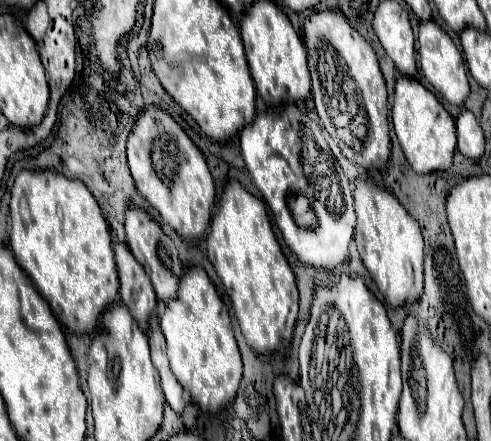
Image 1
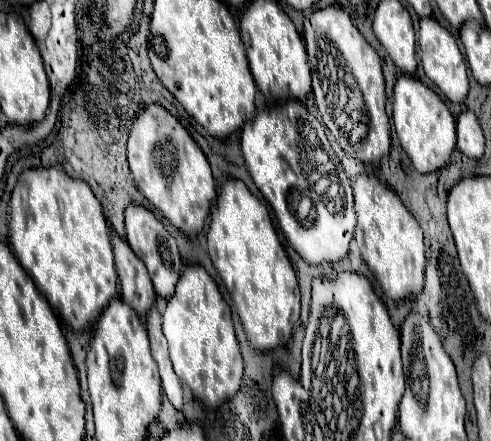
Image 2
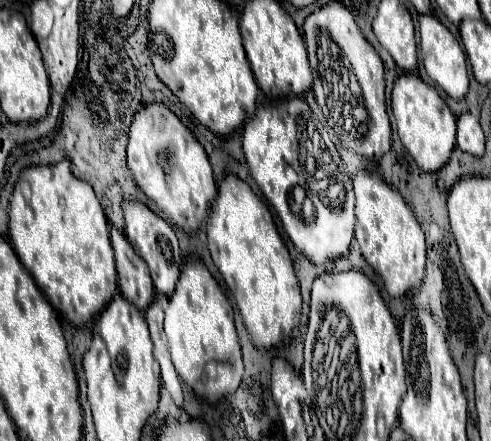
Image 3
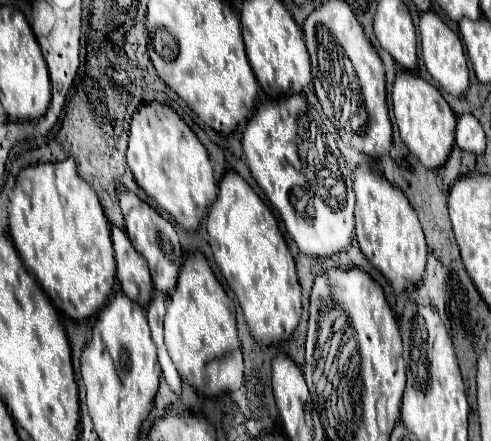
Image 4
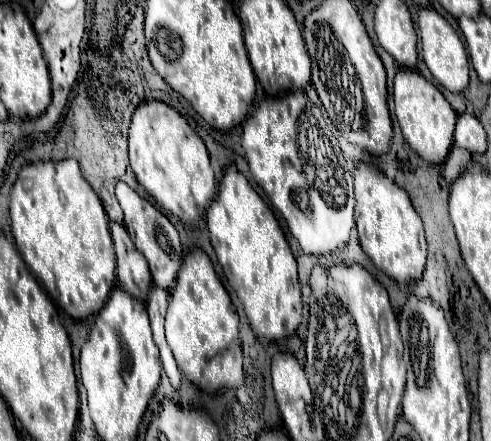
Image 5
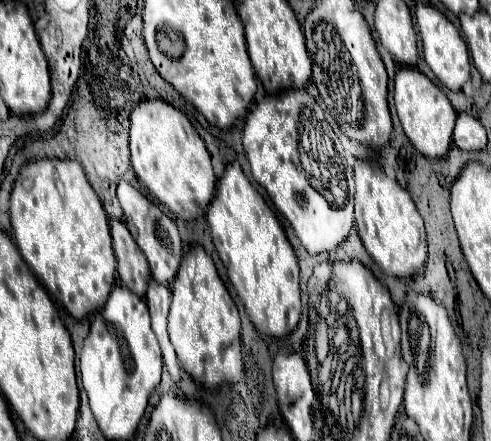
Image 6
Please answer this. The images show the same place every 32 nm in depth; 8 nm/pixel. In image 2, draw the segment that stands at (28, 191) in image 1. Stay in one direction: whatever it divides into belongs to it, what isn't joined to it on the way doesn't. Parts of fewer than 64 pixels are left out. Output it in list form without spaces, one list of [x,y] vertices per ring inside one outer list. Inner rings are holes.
[[[62,164],[50,168],[28,168],[20,174],[10,200],[10,246],[50,306],[78,332],[96,320],[118,292],[110,230],[102,214],[102,206],[96,200],[92,188],[84,180],[70,178]]]

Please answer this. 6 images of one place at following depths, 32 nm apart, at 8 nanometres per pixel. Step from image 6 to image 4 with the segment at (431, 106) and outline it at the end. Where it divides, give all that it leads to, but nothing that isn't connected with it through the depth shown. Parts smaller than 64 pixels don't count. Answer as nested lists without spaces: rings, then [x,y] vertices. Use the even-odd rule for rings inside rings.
[[[402,70],[396,74],[394,80],[392,102],[394,102],[394,116],[400,128],[400,136],[408,146],[408,150],[426,168],[442,166],[454,146],[454,128],[456,128],[456,114],[442,98],[442,94],[416,72]]]

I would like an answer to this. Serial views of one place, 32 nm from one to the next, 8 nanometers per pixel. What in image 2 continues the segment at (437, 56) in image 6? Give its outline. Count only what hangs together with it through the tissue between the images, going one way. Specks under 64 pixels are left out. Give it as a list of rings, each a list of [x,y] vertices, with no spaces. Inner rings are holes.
[[[432,16],[420,18],[420,54],[422,54],[422,66],[426,76],[446,94],[452,102],[462,102],[468,94],[468,68],[466,60],[454,40],[454,36],[440,26]]]

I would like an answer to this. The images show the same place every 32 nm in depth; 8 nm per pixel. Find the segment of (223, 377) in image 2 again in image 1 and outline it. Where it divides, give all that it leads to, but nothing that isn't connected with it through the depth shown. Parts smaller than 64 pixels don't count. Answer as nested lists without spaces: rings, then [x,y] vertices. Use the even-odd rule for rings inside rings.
[[[186,268],[178,284],[176,298],[166,304],[166,310],[160,318],[160,328],[168,344],[170,368],[180,384],[190,390],[192,400],[208,412],[218,412],[224,408],[238,392],[242,378],[242,358],[232,334],[228,306],[222,302],[204,268]]]

